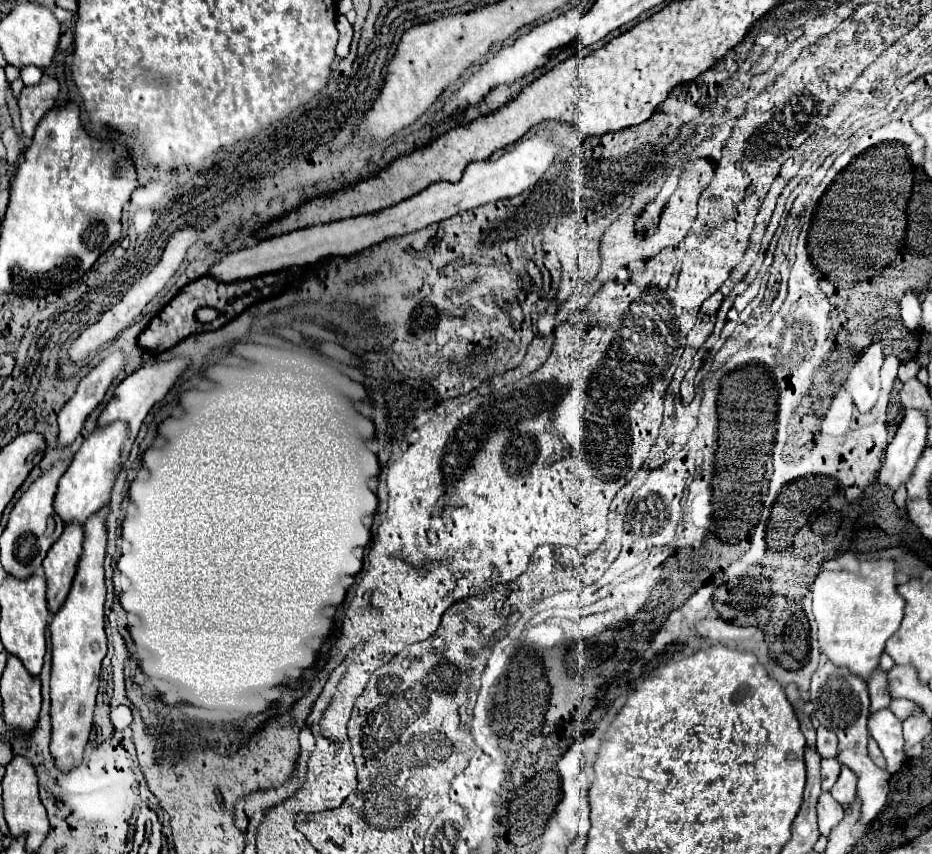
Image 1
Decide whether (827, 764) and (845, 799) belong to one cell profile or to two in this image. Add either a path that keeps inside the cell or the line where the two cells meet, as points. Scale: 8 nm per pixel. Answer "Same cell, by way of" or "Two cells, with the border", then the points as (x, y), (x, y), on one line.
Two cells, with the border (830, 792), (832, 790), (832, 787), (834, 786), (834, 783), (836, 783), (837, 778), (840, 776), (841, 764)

